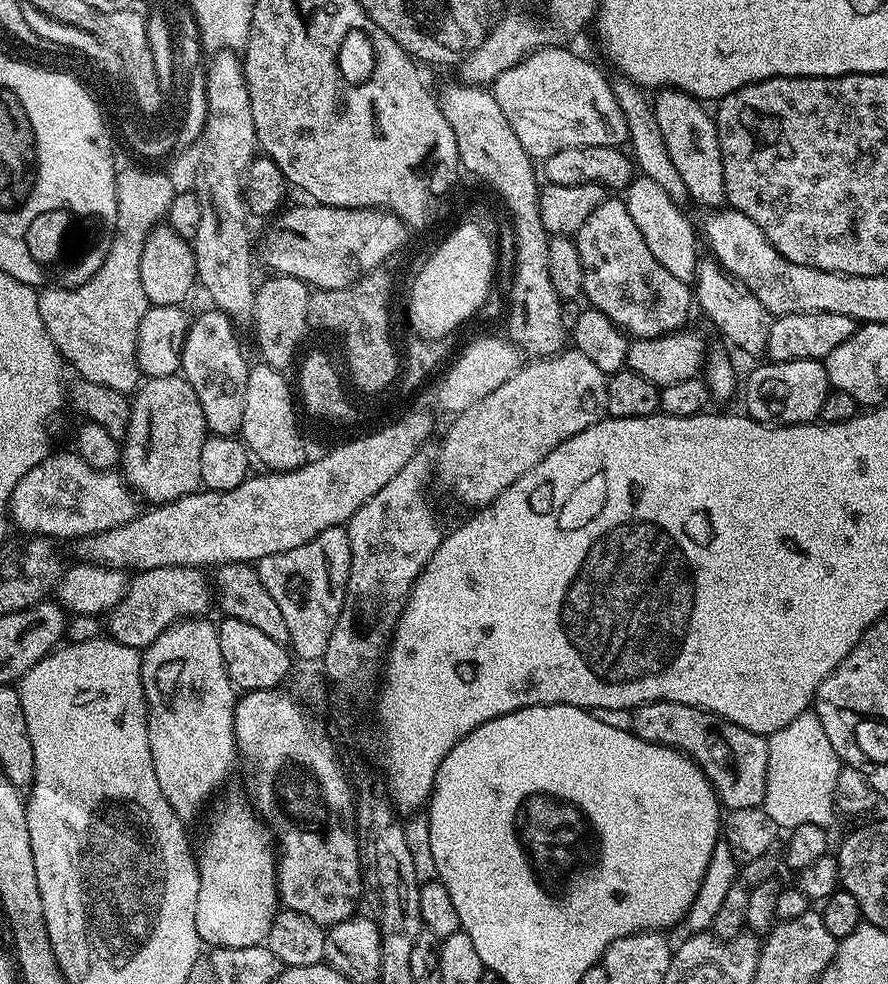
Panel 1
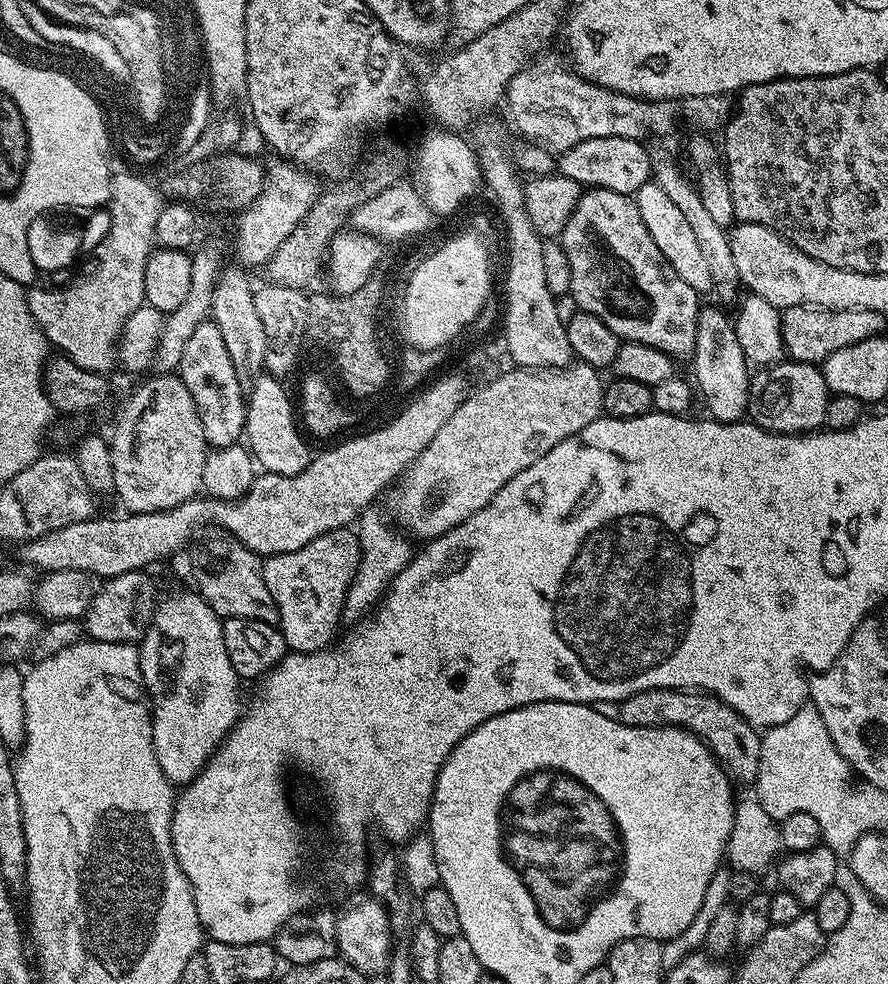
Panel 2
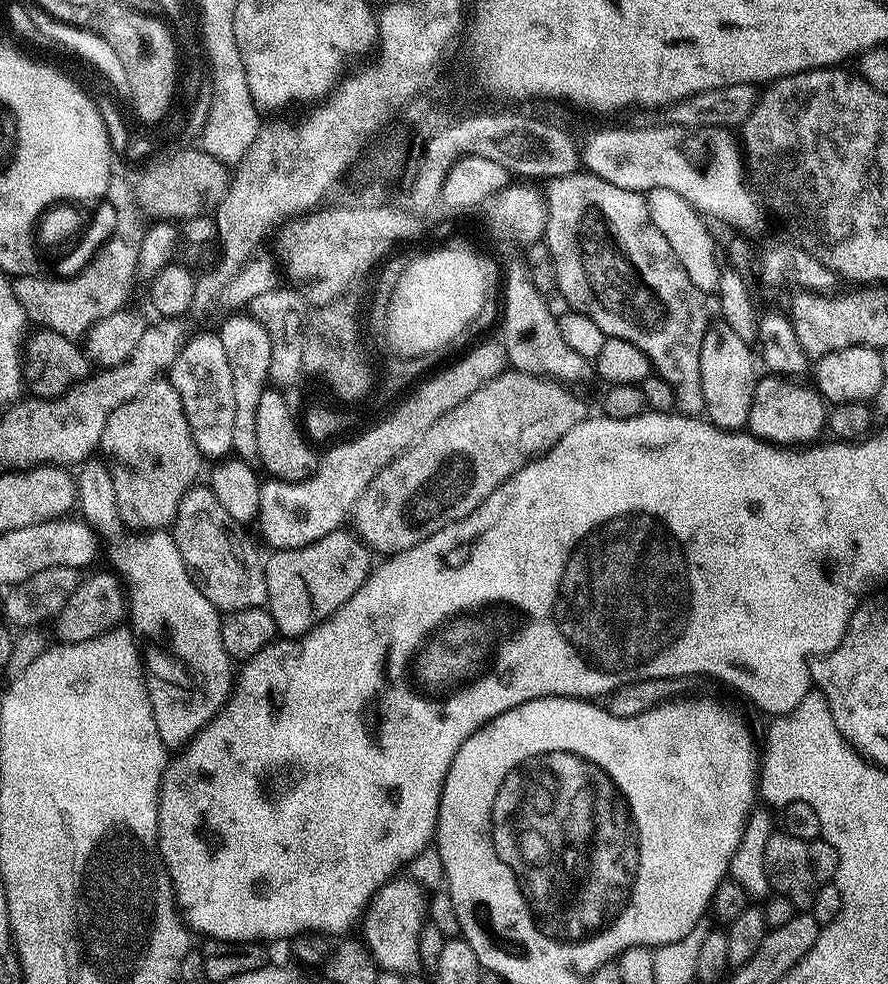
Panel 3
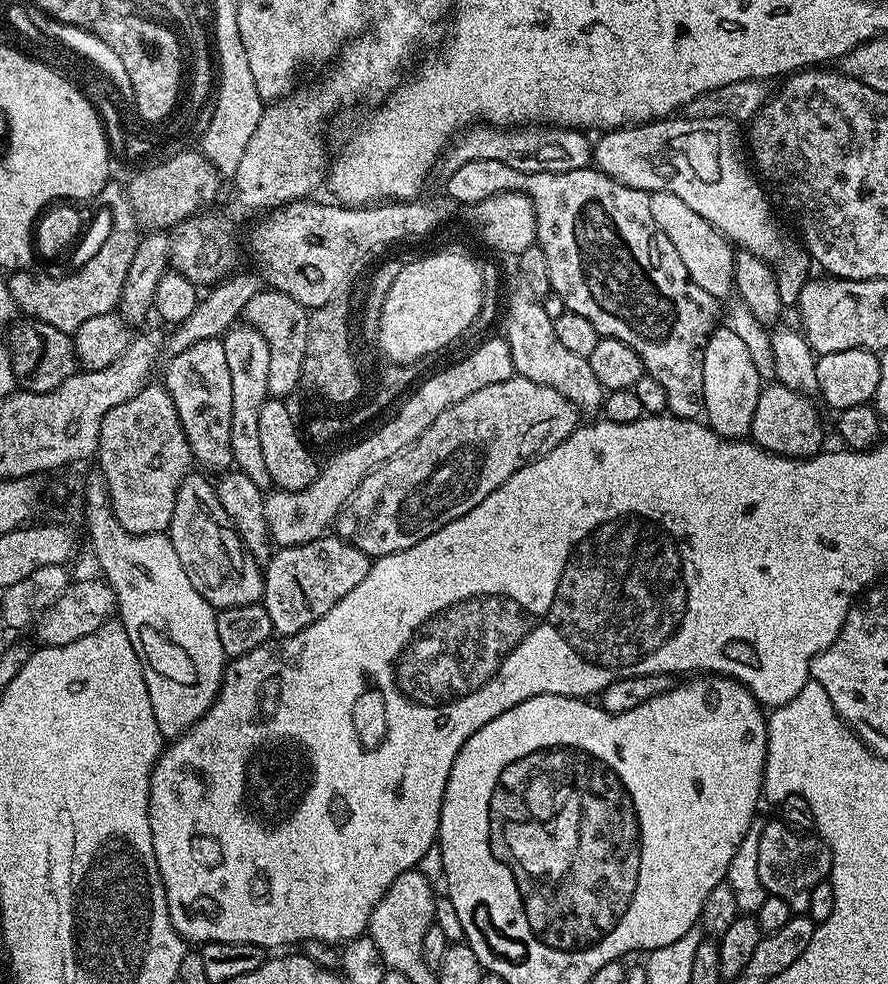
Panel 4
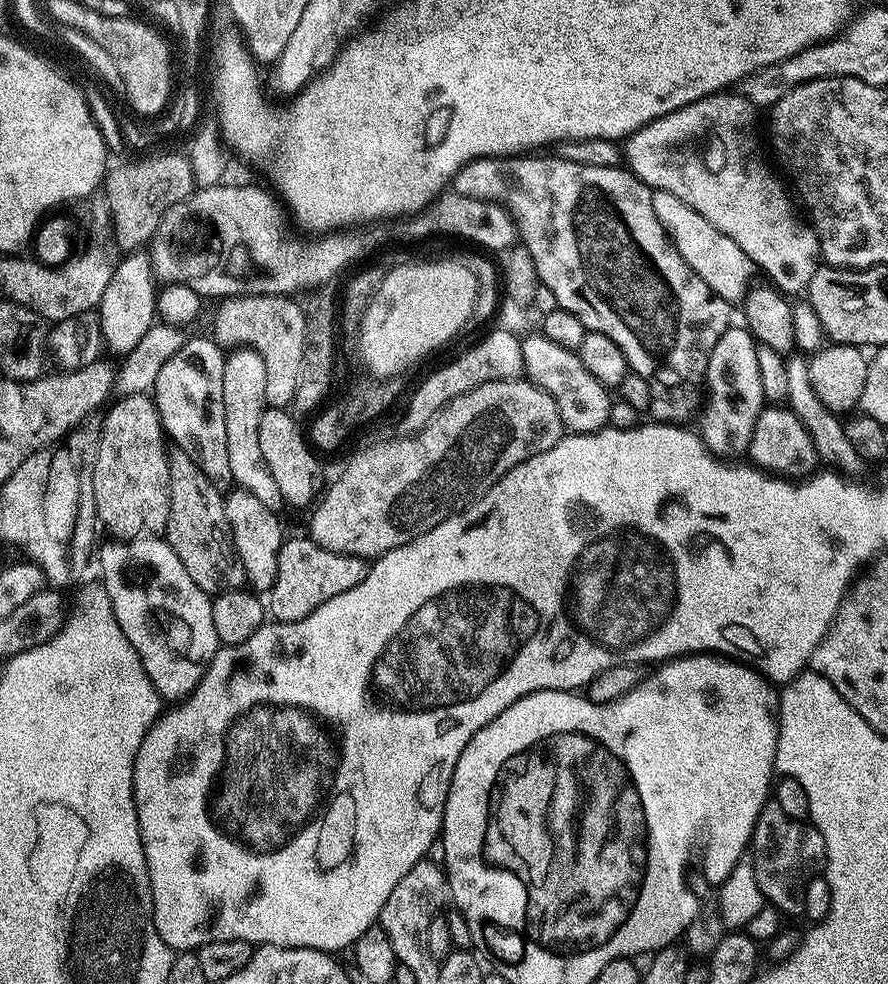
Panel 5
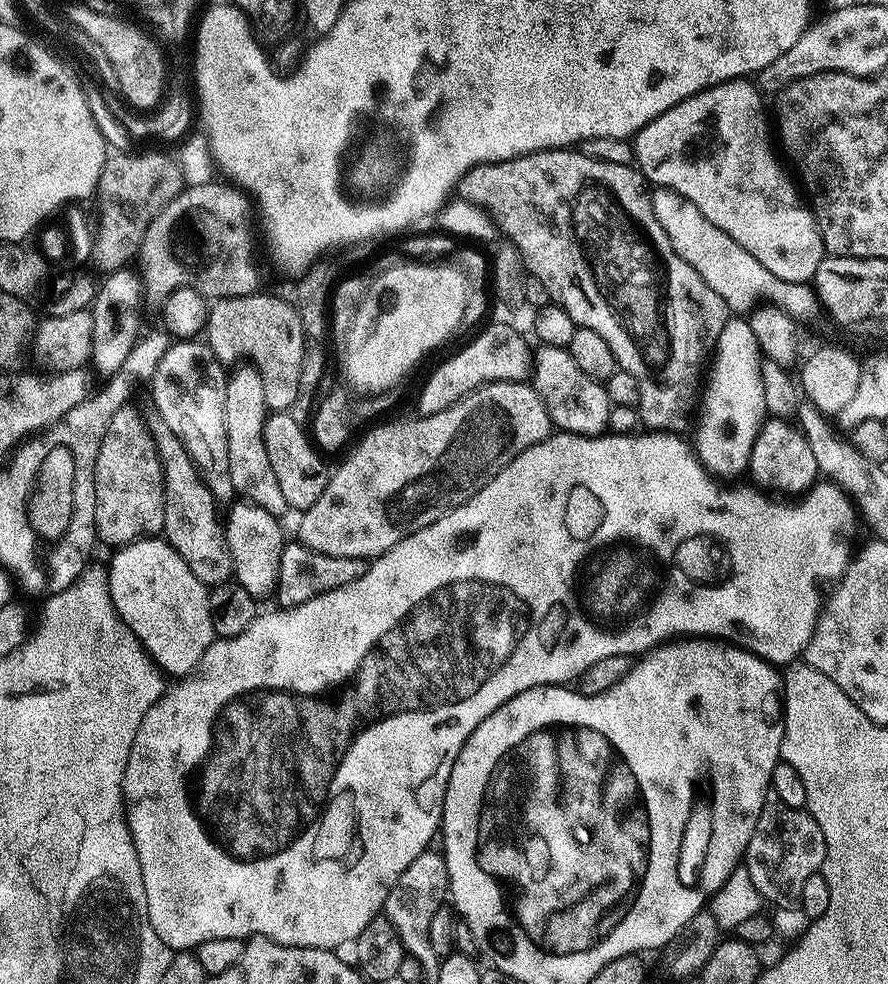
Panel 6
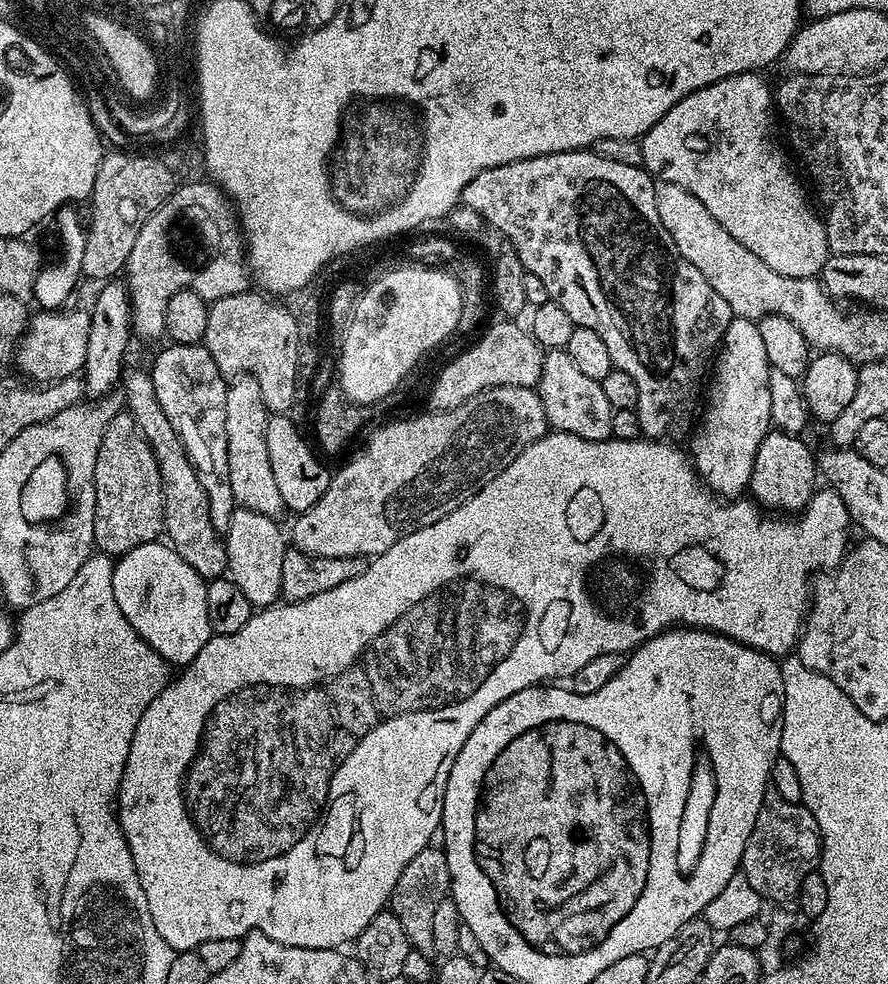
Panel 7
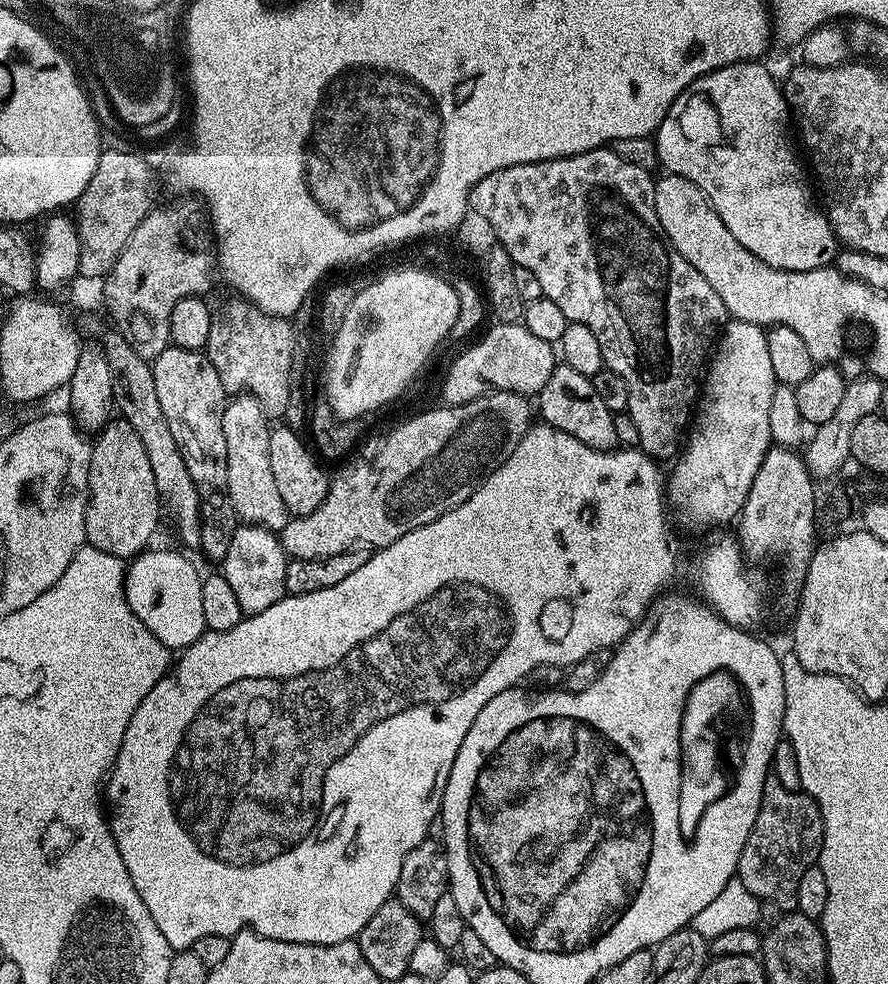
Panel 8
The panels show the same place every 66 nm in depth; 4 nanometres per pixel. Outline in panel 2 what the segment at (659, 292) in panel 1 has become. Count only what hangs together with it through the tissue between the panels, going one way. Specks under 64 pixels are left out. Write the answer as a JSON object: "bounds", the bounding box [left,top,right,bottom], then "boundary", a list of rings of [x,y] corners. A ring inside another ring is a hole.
{"bounds":[558,188,701,358],"boundary":[[[609,188],[581,191],[580,200],[558,239],[566,250],[566,262],[570,262],[568,290],[579,311],[602,318],[602,322],[606,322],[621,341],[633,340],[654,346],[673,358],[691,357],[695,353],[701,297],[693,288],[686,286],[686,282],[674,274],[674,266],[662,258],[662,250],[658,250],[654,238],[650,238],[650,230],[646,230],[646,222],[642,222],[642,214],[638,214],[638,206],[632,196],[623,196]]]}

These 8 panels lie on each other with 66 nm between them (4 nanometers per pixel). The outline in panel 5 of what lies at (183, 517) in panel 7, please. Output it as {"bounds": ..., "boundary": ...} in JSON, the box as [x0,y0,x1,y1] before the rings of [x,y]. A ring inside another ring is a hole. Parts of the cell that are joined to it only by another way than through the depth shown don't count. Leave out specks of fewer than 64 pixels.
{"bounds":[162,450,244,594],"boundary":[[[176,450],[170,456],[170,518],[162,533],[170,550],[178,554],[186,574],[203,592],[215,594],[244,588],[244,567],[236,556],[230,522],[224,509],[225,493],[202,474],[189,453]]]}

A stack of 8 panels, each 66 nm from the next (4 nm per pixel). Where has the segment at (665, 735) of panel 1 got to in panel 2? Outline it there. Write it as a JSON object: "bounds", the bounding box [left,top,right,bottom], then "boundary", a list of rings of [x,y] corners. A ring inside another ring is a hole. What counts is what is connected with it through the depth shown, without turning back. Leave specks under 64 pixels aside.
{"bounds":[618,688,761,785],"boundary":[[[655,688],[619,701],[618,708],[619,723],[631,728],[671,726],[688,729],[699,740],[704,741],[709,752],[737,785],[751,785],[755,781],[760,761],[761,733],[745,722],[733,708],[726,706],[715,694],[701,694],[696,690],[678,688]]]}

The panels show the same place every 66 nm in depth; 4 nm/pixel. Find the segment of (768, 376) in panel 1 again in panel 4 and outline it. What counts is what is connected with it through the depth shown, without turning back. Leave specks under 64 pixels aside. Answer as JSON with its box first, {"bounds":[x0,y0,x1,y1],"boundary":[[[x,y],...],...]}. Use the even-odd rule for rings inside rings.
{"bounds":[751,382,825,458],"boundary":[[[768,382],[761,387],[758,406],[754,406],[751,443],[775,456],[794,456],[807,458],[815,456],[825,447],[824,428],[820,425],[820,416],[811,399],[803,392],[790,390],[779,382]]]}

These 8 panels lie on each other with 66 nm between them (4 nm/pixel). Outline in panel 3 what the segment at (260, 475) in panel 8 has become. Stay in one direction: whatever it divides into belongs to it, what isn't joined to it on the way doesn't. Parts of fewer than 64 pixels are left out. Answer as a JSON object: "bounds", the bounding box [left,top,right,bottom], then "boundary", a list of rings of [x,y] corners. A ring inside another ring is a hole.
{"bounds":[218,314,270,461],"boundary":[[[228,314],[218,327],[226,362],[230,362],[230,375],[234,382],[234,442],[232,452],[241,460],[255,461],[258,457],[258,430],[256,415],[258,401],[270,380],[270,334],[251,314]]]}

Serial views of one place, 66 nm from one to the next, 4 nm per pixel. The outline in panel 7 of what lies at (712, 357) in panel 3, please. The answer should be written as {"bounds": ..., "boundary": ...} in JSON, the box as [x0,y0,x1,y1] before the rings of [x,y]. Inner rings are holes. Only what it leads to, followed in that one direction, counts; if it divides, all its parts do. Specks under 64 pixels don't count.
{"bounds":[690,318,772,498],"boundary":[[[733,318],[724,331],[724,339],[714,360],[714,372],[715,368],[712,401],[705,412],[703,409],[702,419],[691,437],[690,459],[697,477],[717,497],[736,498],[743,493],[740,491],[748,488],[758,446],[770,431],[772,422],[768,385],[770,369],[766,349],[762,347],[762,336],[758,334],[757,321]]]}

